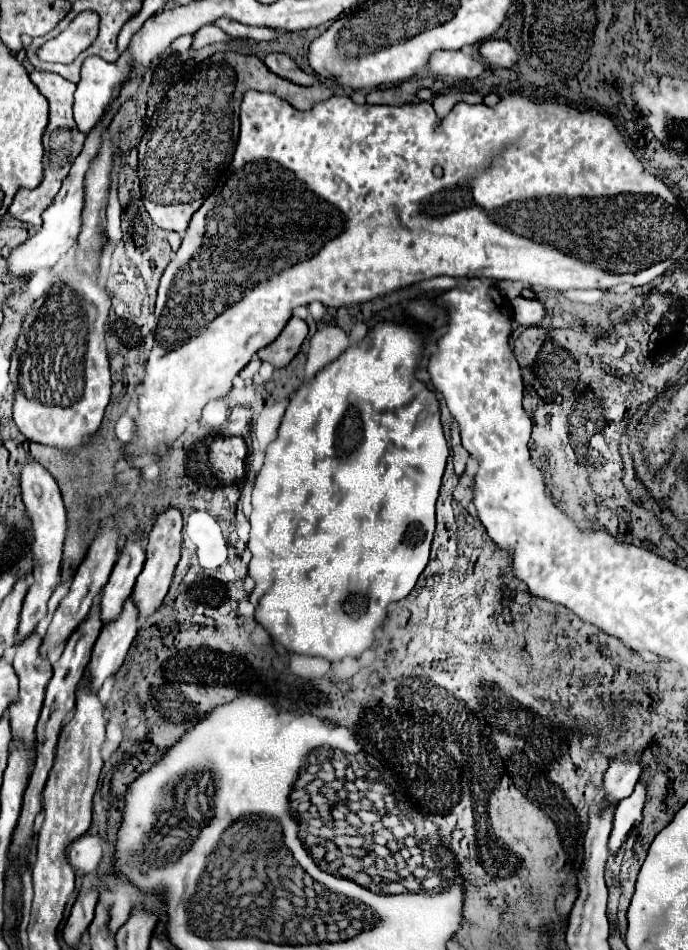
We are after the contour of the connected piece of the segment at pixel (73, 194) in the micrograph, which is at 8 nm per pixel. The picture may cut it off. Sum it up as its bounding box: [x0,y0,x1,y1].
[8,123,104,279]

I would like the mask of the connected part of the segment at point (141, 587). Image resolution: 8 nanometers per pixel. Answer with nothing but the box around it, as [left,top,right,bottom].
[132,507,182,617]

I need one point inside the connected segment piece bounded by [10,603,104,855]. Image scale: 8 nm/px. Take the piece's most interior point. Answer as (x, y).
(59, 701)

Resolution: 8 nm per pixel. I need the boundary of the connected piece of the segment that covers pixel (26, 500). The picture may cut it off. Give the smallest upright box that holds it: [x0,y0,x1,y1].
[18,461,66,639]

